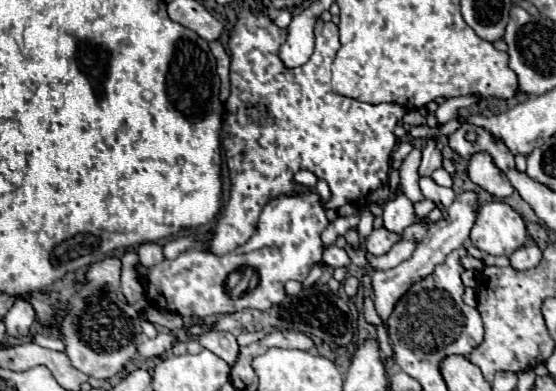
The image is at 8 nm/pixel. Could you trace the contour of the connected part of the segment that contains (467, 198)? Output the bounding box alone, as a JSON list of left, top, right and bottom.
[372,192,480,322]

